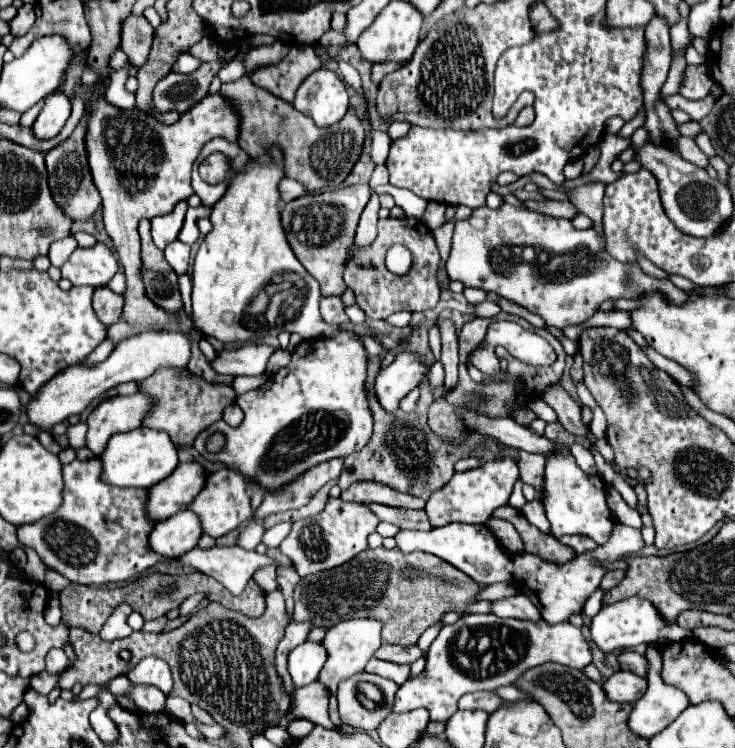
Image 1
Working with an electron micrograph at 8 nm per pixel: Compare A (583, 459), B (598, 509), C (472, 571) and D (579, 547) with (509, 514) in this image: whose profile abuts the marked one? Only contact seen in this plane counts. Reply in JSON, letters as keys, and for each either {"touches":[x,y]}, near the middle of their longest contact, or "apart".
{"A":"apart","B":{"touches":[553,536]},"C":{"touches":[547,559]},"D":{"touches":[568,546]}}

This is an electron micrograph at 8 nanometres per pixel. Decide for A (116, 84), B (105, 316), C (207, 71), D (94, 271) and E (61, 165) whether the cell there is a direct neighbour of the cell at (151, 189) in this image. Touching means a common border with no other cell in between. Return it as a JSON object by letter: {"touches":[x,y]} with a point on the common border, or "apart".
{"A":{"touches":[116,106]},"B":{"touches":[123,304]},"C":{"touches":[195,104]},"D":{"touches":[116,256]},"E":{"touches":[88,162]}}

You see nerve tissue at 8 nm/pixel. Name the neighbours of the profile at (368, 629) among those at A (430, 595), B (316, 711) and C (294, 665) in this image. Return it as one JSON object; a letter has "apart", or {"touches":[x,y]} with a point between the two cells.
{"A":{"touches":[363,617]},"B":{"touches":[324,685]},"C":{"touches":[326,658]}}

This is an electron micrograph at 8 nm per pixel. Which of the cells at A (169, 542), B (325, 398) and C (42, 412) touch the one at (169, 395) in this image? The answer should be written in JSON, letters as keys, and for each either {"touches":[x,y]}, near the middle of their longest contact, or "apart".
{"A":"apart","B":{"touches":[205,429]},"C":{"touches":[158,370]}}

